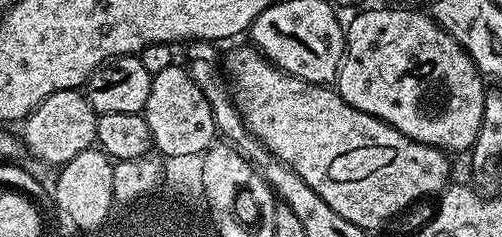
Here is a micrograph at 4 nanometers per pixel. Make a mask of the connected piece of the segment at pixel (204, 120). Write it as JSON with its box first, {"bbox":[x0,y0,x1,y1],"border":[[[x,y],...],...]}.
{"bbox":[142,62,218,158],"border":[[[176,62],[166,66],[166,70],[158,70],[158,74],[152,77],[150,98],[146,98],[142,115],[148,123],[155,151],[164,158],[182,154],[204,155],[218,136],[206,94],[198,90],[198,82],[190,78],[187,67],[180,65],[179,68]]]}

